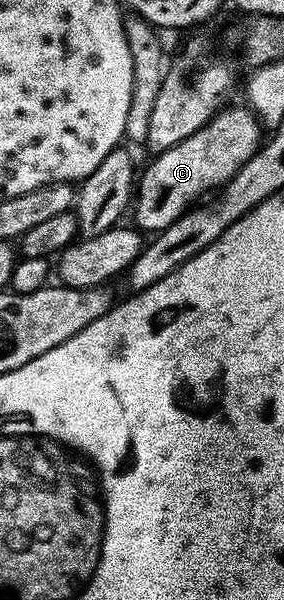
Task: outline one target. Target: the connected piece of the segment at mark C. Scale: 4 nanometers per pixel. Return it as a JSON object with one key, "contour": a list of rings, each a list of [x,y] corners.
{"contour":[[[244,106],[228,107],[218,111],[204,127],[200,127],[194,135],[188,135],[182,143],[160,152],[154,158],[157,160],[142,175],[140,172],[131,215],[137,218],[143,230],[156,233],[167,229],[167,225],[185,214],[190,204],[202,198],[200,195],[208,187],[216,188],[228,181],[243,164],[251,161],[251,157],[262,146],[263,127],[257,115]]]}

